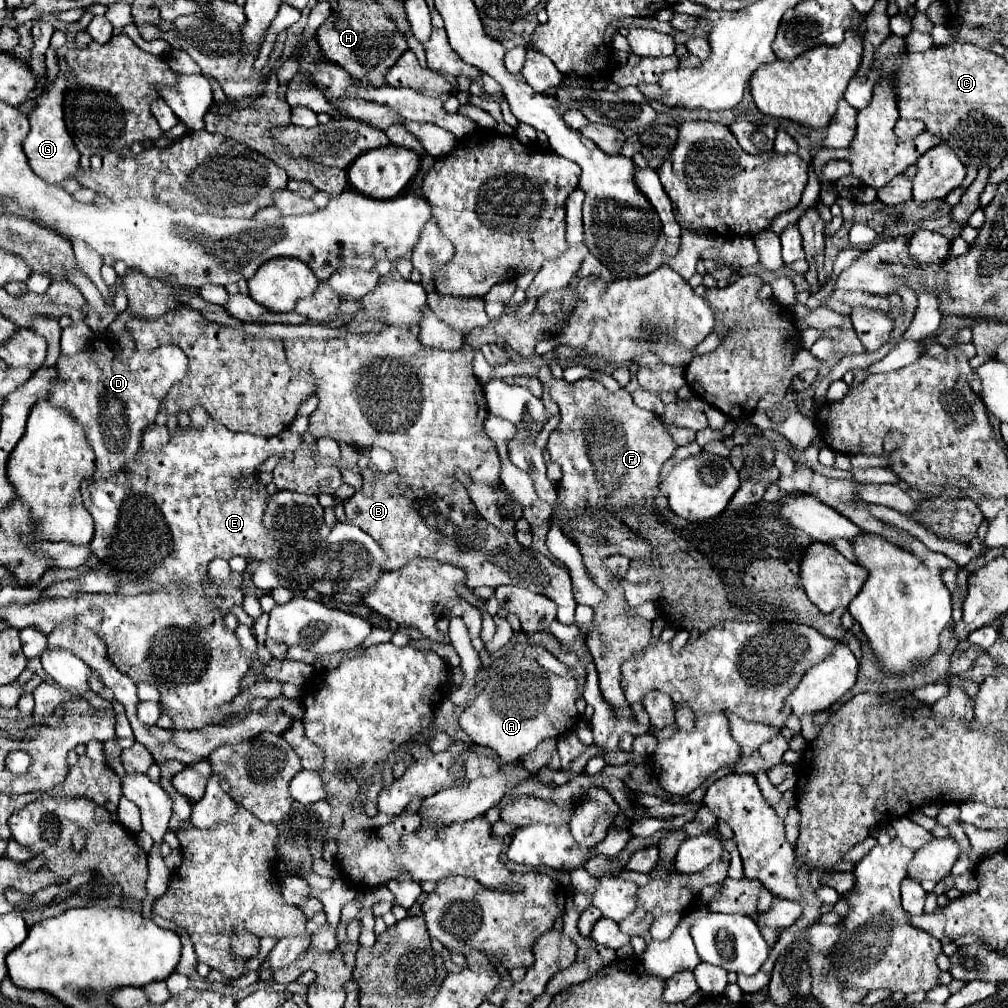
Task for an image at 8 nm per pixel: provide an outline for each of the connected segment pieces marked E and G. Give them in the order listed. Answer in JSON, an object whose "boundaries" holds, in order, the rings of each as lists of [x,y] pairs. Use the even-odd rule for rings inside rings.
{"boundaries":[[[[209,419],[205,427],[179,425],[171,433],[169,443],[161,445],[157,451],[139,449],[139,453],[135,453],[135,457],[109,481],[89,481],[89,501],[85,507],[95,521],[95,537],[91,541],[93,555],[117,571],[167,587],[203,581],[213,559],[229,561],[235,555],[267,559],[279,553],[277,541],[263,525],[269,493],[265,483],[257,481],[257,475],[259,467],[271,455],[295,451],[301,443],[301,435],[291,429],[277,437],[257,437],[249,433],[233,433],[213,419]]],[[[59,73],[57,79],[51,83],[51,87],[35,97],[35,105],[29,113],[31,131],[23,141],[23,151],[31,169],[47,183],[61,183],[65,177],[71,177],[73,171],[75,173],[79,171],[79,151],[75,149],[75,143],[67,133],[65,125],[65,113],[63,113],[65,93],[67,93],[67,77]]]]}

